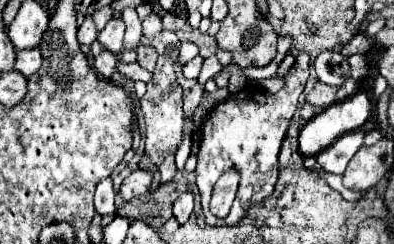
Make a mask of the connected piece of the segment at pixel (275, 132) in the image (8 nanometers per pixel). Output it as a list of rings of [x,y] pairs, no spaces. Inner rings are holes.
[[[299,53],[295,57],[293,71],[283,77],[285,85],[281,91],[277,93],[253,91],[251,93],[253,87],[247,87],[229,95],[227,101],[215,105],[209,111],[201,129],[203,139],[199,145],[197,169],[195,169],[207,225],[235,225],[251,205],[261,203],[265,197],[273,193],[277,173],[279,173],[279,163],[277,163],[279,147],[289,127],[289,121],[297,109],[297,101],[299,101],[299,95],[303,93],[307,77],[309,77],[309,53]],[[227,169],[237,169],[241,173],[241,181],[239,181],[241,187],[233,201],[231,213],[219,219],[209,211],[209,199],[211,199],[213,185]]]

